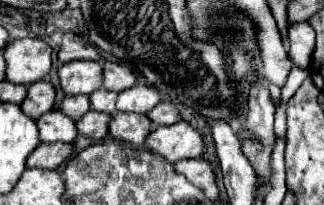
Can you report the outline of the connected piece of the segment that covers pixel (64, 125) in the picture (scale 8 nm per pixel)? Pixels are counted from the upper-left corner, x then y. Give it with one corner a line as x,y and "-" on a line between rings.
54,109
44,113
38,121
38,129
40,129
40,141
42,143
54,143
54,141
64,141
64,143
74,143
74,139
78,137
76,131
76,121
70,119
68,115
64,115
62,111

